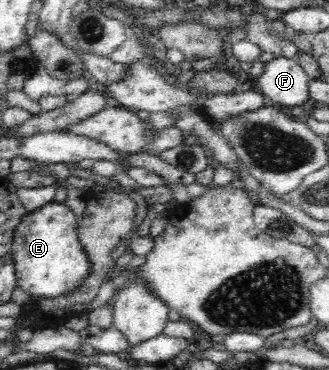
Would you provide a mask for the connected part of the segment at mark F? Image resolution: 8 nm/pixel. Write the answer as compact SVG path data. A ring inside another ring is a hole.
M275 55L274 59L265 62L263 73L253 81L259 84L259 92L263 92L271 103L283 104L283 108L289 112L310 100L308 74L292 58Z

